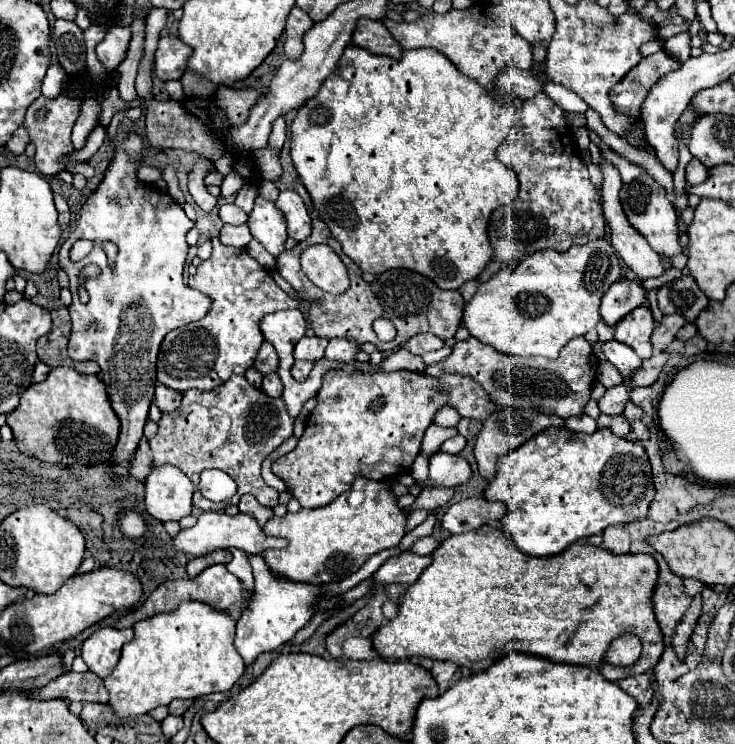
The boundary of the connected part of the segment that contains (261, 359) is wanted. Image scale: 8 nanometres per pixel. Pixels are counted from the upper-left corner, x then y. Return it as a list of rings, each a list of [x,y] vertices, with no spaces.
[[[263,343],[261,349],[259,349],[259,355],[257,355],[257,361],[255,361],[255,369],[263,375],[267,373],[273,373],[279,365],[279,359],[277,359],[277,353],[275,353],[275,347],[271,343]]]

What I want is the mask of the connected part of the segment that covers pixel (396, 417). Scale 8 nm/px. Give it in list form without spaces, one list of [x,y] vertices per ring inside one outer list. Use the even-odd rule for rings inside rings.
[[[331,371],[323,377],[317,407],[305,421],[307,427],[299,445],[273,461],[271,469],[285,481],[289,493],[301,507],[323,507],[343,491],[349,491],[359,475],[373,481],[389,481],[391,477],[411,471],[421,451],[421,437],[433,423],[437,411],[445,405],[455,407],[461,417],[479,421],[485,421],[499,409],[475,379],[459,373],[429,377],[413,371]],[[441,389],[447,393],[441,393]]]

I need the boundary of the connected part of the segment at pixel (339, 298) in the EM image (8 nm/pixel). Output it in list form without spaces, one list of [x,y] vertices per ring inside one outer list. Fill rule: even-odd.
[[[313,219],[313,233],[311,233],[311,237],[305,239],[305,241],[301,241],[301,243],[297,243],[295,249],[283,251],[277,257],[277,271],[283,275],[283,279],[289,281],[293,285],[293,289],[301,297],[305,297],[305,299],[313,297],[313,299],[319,301],[319,305],[317,303],[311,305],[311,311],[309,311],[309,323],[315,329],[315,335],[325,337],[325,339],[347,337],[347,339],[355,339],[355,341],[361,341],[361,343],[371,341],[371,343],[377,345],[379,351],[393,351],[399,345],[403,345],[405,341],[409,341],[413,335],[425,333],[425,331],[431,331],[433,335],[437,335],[441,339],[449,339],[449,337],[455,335],[455,331],[457,331],[457,327],[461,323],[463,307],[465,307],[465,301],[463,301],[463,297],[461,297],[459,291],[443,291],[443,289],[437,289],[437,285],[433,281],[429,281],[427,277],[423,277],[419,273],[407,271],[407,269],[391,269],[391,271],[385,271],[373,283],[367,283],[361,277],[361,269],[353,261],[349,261],[349,257],[345,255],[345,257],[341,257],[341,261],[345,263],[345,267],[349,271],[351,291],[345,291],[341,295],[325,293],[325,291],[321,291],[317,285],[313,285],[307,279],[307,275],[301,271],[301,265],[299,265],[301,253],[307,247],[317,245],[317,243],[329,245],[335,253],[341,253],[341,245],[331,235],[329,227],[321,219]],[[377,317],[387,317],[387,319],[391,319],[395,323],[397,337],[391,343],[381,343],[377,339],[377,335],[373,333],[371,323]]]

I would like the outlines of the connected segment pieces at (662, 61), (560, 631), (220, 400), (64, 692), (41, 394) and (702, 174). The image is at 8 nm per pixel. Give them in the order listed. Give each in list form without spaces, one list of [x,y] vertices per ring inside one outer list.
[[[657,51],[657,53],[653,53],[653,55],[645,57],[645,59],[641,59],[639,65],[635,65],[635,69],[631,69],[631,71],[627,73],[627,77],[623,77],[623,81],[619,81],[619,85],[615,85],[615,87],[611,89],[611,103],[613,103],[613,107],[615,107],[619,113],[623,113],[623,115],[627,115],[627,117],[631,117],[631,119],[635,121],[635,125],[633,125],[635,129],[631,129],[629,135],[623,137],[623,141],[627,141],[629,145],[633,145],[633,147],[637,147],[637,149],[645,149],[647,153],[655,153],[653,147],[649,145],[649,141],[645,141],[647,137],[645,137],[645,127],[643,127],[643,123],[641,123],[641,105],[643,105],[643,101],[645,101],[649,89],[651,89],[663,75],[667,75],[667,73],[679,69],[679,67],[681,67],[681,63],[679,63],[677,59],[673,59],[667,51]]]
[[[481,525],[479,529],[461,533],[461,535],[451,535],[449,539],[445,539],[435,551],[433,551],[433,563],[421,573],[421,577],[417,579],[417,583],[413,583],[409,587],[409,591],[405,593],[401,605],[399,605],[399,615],[389,621],[389,625],[383,625],[375,635],[373,635],[373,645],[375,651],[381,657],[387,659],[409,659],[413,655],[419,657],[429,657],[429,659],[441,659],[441,661],[453,661],[459,667],[467,667],[473,673],[481,673],[487,667],[493,665],[495,659],[501,659],[505,653],[497,653],[497,651],[521,651],[521,653],[529,653],[529,655],[539,655],[545,657],[549,661],[555,663],[573,663],[573,665],[589,665],[589,667],[599,667],[603,661],[605,651],[609,649],[611,641],[623,633],[633,633],[641,639],[643,645],[643,653],[639,657],[639,661],[635,665],[631,665],[627,671],[623,671],[625,675],[637,675],[637,673],[645,673],[651,671],[659,657],[663,655],[663,633],[659,629],[659,623],[655,619],[655,611],[653,611],[653,591],[657,587],[657,575],[659,575],[659,565],[651,555],[615,555],[603,547],[595,547],[595,545],[581,545],[581,543],[573,543],[569,549],[565,549],[559,555],[553,557],[531,557],[521,553],[511,537],[505,533],[505,529],[501,527],[491,527],[491,525]]]
[[[235,375],[225,385],[213,391],[199,391],[199,389],[185,391],[181,407],[173,413],[161,415],[159,431],[153,439],[149,439],[149,445],[155,455],[155,465],[173,465],[181,469],[191,479],[193,485],[199,485],[199,473],[203,469],[215,467],[225,471],[231,479],[237,481],[237,493],[229,499],[231,505],[237,505],[241,495],[251,493],[265,507],[275,507],[279,493],[261,479],[261,463],[291,435],[293,435],[293,419],[289,417],[283,401],[267,397],[263,391],[251,387],[245,377]]]
[[[91,671],[85,673],[65,673],[55,681],[47,683],[41,689],[31,691],[39,699],[65,699],[65,701],[89,701],[89,703],[107,703],[109,693],[103,685],[103,679]]]
[[[71,367],[51,369],[45,381],[33,383],[21,397],[19,409],[7,415],[19,451],[59,465],[107,463],[119,439],[119,417],[113,411],[105,385],[97,375],[81,375]]]
[[[693,161],[693,163],[691,163],[691,185],[699,185],[699,183],[703,183],[707,177],[709,177],[709,175],[707,175],[707,167],[705,167],[703,163],[699,163],[699,161]]]

